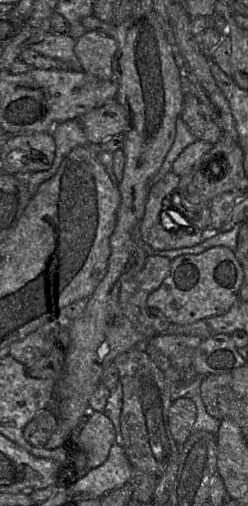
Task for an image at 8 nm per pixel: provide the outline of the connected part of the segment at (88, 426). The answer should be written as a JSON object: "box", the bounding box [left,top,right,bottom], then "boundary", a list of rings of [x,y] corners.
{"box":[77,412,116,467],"boundary":[[[89,412],[77,437],[77,449],[85,452],[89,467],[104,464],[114,444],[116,432],[109,417],[103,412]]]}

